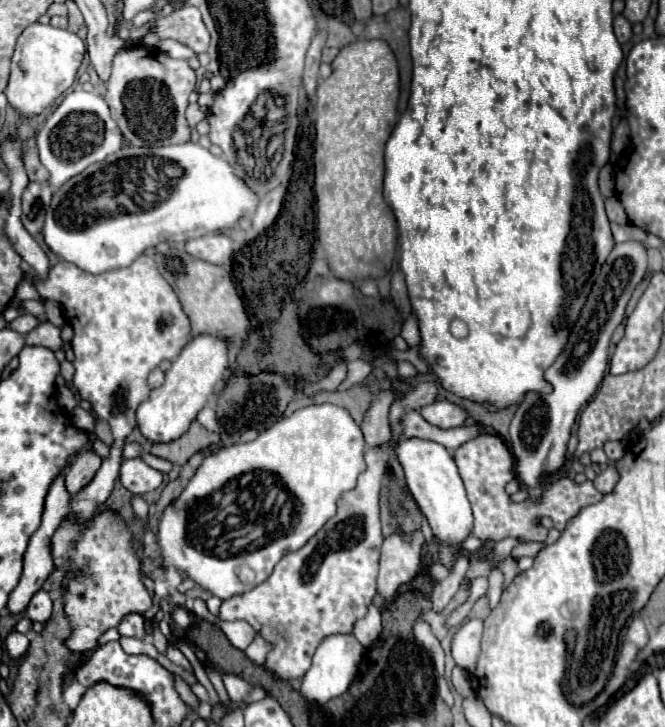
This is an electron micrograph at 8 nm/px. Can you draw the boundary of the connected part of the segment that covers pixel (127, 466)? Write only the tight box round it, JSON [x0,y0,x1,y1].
[120,458,164,494]

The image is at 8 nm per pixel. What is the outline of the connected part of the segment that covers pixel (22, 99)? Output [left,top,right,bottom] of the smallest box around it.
[4,22,86,118]

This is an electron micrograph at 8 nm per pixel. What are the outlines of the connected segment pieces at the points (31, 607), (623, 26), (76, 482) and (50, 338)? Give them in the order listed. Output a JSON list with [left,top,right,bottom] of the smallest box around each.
[[28,590,52,622],[614,14,632,44],[66,450,102,494],[26,322,62,350]]

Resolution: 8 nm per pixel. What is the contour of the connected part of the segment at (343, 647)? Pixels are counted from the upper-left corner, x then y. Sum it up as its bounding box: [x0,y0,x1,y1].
[300,634,364,706]

